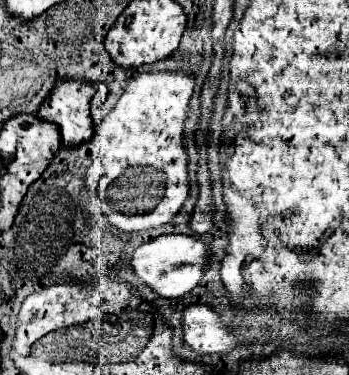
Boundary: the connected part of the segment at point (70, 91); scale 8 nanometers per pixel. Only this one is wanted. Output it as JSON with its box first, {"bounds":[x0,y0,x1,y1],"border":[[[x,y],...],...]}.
{"bounds":[37,81,95,147],"border":[[[61,81],[43,101],[37,119],[57,125],[63,147],[87,143],[93,135],[89,103],[95,95],[95,85],[83,81]]]}

